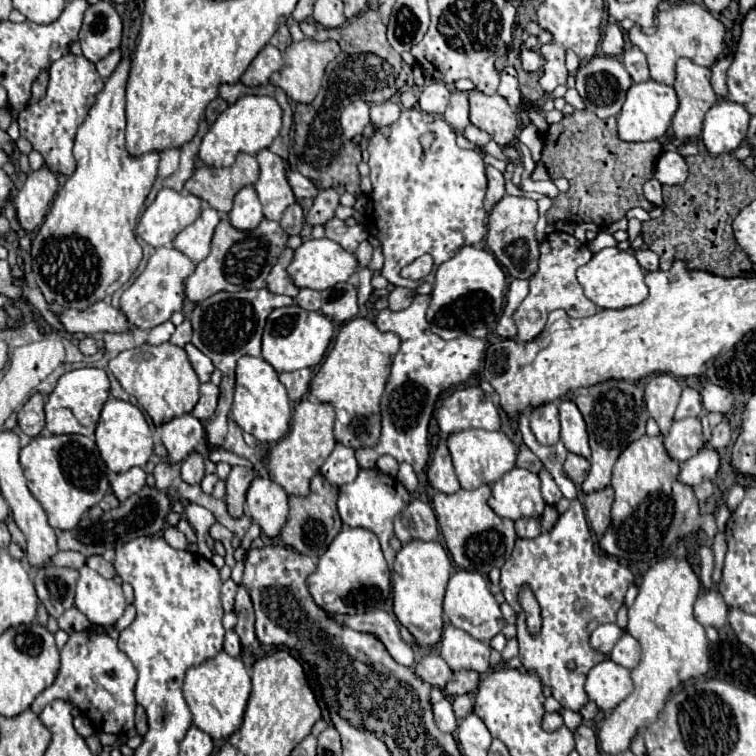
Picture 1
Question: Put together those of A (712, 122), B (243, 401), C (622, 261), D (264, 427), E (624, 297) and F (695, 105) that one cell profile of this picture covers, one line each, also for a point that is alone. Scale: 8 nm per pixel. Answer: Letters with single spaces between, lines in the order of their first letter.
A
B D
C E
F

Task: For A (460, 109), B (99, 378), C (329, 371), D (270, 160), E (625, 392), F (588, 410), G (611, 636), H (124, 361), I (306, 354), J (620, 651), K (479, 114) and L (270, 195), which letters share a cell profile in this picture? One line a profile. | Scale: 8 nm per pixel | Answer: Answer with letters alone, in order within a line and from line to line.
A
B
C
D L
E F
G
H
I
J
K

